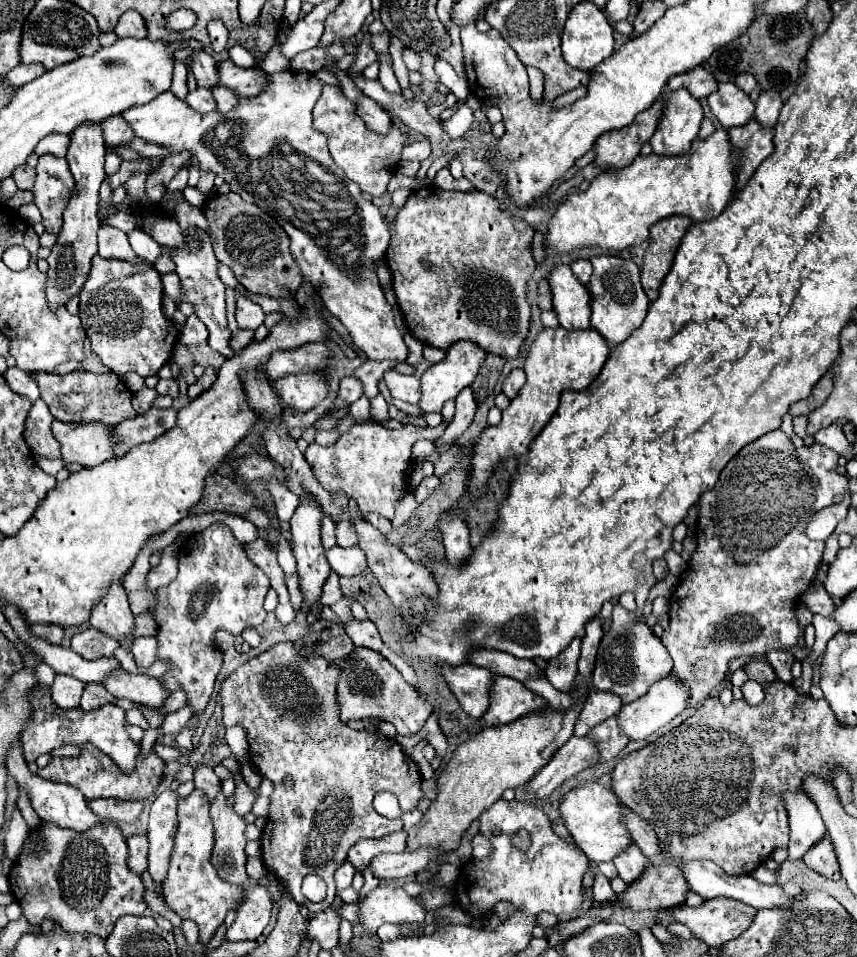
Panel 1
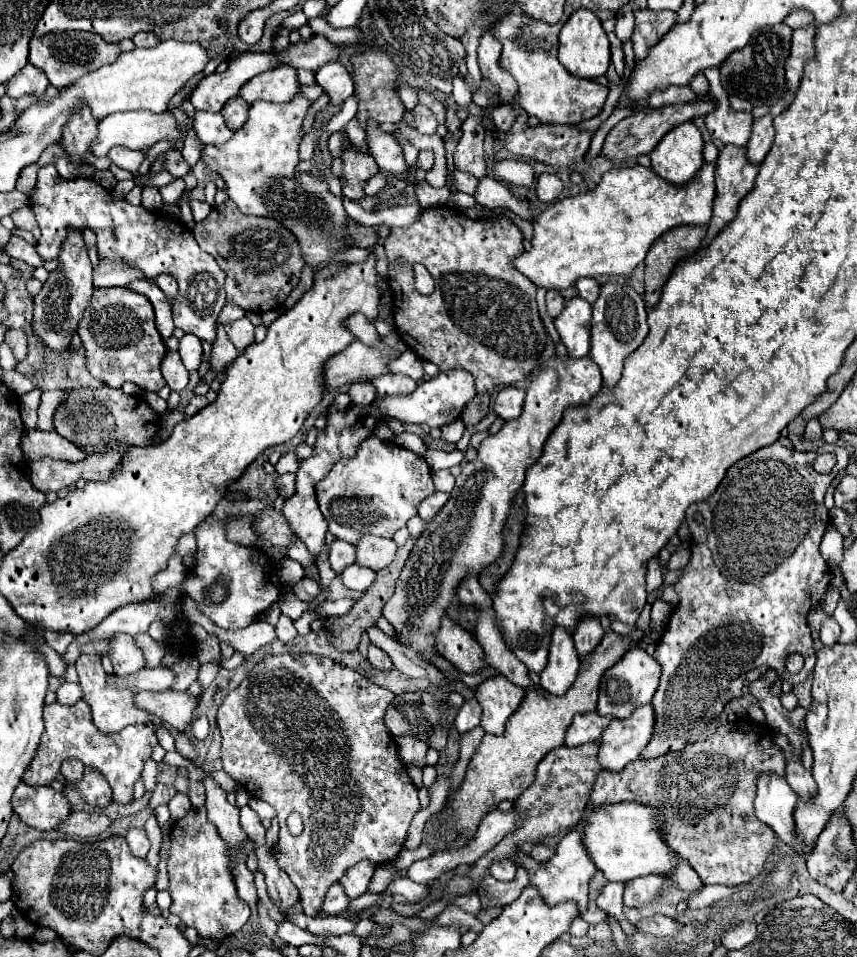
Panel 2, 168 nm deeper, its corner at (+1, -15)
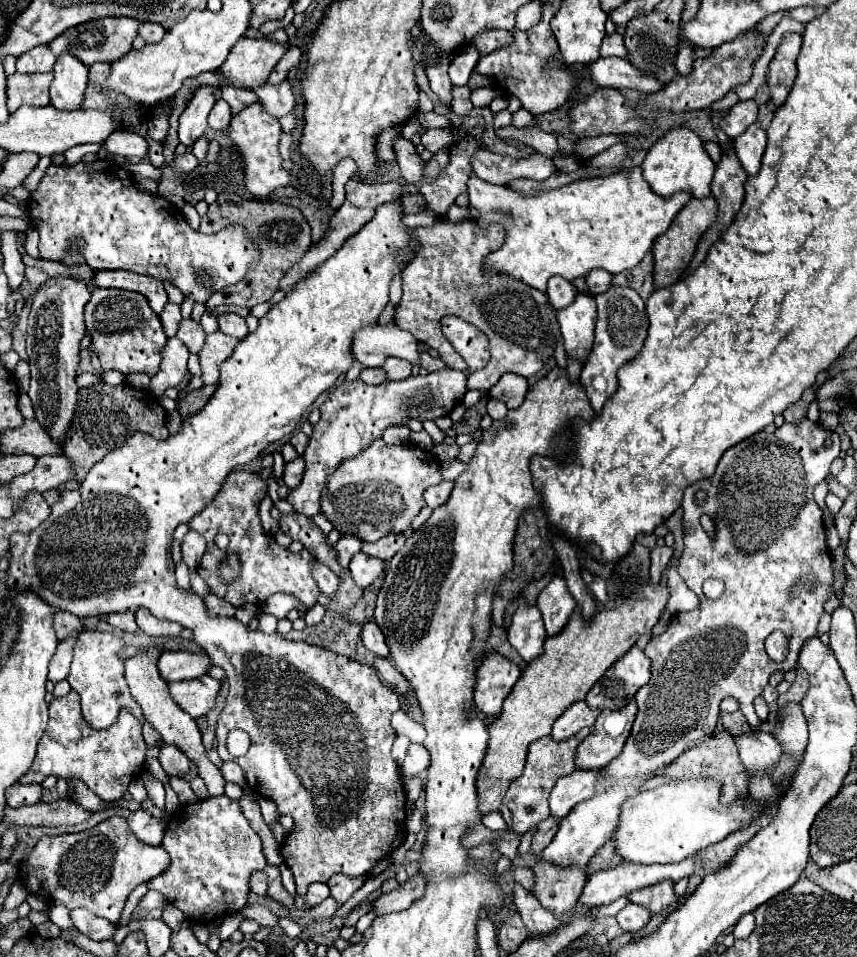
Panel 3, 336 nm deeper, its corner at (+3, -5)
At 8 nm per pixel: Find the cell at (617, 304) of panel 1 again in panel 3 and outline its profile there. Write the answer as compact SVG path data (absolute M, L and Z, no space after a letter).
M610 285L606 293L600 293L594 297L598 305L598 321L596 321L596 339L592 353L588 361L584 363L580 381L586 385L586 393L590 397L592 409L600 413L602 405L606 399L616 391L618 379L616 371L620 365L628 363L630 359L636 357L636 353L642 349L646 333L648 333L648 315L644 301L632 287L620 287L620 285Z

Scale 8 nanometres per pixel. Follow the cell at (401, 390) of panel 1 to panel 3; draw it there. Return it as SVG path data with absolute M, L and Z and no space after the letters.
M390 357L386 363L384 363L384 373L386 373L386 377L388 379L406 379L406 377L410 377L410 369L412 369L412 365L408 363L408 361L404 361L404 359L394 359L394 357Z

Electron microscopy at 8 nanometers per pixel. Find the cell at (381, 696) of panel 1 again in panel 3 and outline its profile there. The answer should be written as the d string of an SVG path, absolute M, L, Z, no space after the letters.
M410 745L408 755L406 755L404 763L402 763L402 775L406 775L406 777L418 775L428 767L428 763L430 763L428 751L422 745Z

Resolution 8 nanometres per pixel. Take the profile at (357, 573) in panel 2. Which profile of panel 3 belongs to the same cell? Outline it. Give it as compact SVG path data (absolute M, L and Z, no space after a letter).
M356 553L348 565L352 579L356 581L356 585L360 587L368 587L370 583L374 583L378 579L378 575L386 569L386 563L376 559L376 557L368 557L364 553Z

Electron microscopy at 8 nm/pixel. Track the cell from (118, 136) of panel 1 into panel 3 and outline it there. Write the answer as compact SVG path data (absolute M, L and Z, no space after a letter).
M124 129L112 133L112 137L108 137L104 147L108 149L108 153L122 155L122 157L134 157L134 155L142 157L148 151L148 143L140 135L128 133Z

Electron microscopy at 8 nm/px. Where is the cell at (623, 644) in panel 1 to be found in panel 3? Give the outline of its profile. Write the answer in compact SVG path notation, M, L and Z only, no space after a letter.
M638 647L624 653L596 685L588 691L586 703L594 709L622 709L650 679L652 661Z

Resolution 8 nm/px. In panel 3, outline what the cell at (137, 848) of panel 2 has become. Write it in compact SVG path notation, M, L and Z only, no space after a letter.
M138 809L138 811L130 813L128 825L142 843L146 843L146 845L160 845L162 843L164 825L158 819L154 819L152 815L148 815L146 811Z

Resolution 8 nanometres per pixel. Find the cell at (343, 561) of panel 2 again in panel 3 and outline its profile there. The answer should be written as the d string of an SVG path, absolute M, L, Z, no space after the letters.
M342 535L342 537L338 539L338 543L334 545L334 553L336 553L336 557L338 557L338 563L340 563L344 569L348 567L352 555L360 551L360 545L362 545L362 541L356 539L354 535Z

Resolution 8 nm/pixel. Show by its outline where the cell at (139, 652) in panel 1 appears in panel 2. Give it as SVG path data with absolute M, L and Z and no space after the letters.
M148 633L134 635L134 643L142 649L146 661L148 661L148 667L158 667L160 665L162 655L166 653L166 647L162 647L158 641L154 641Z

